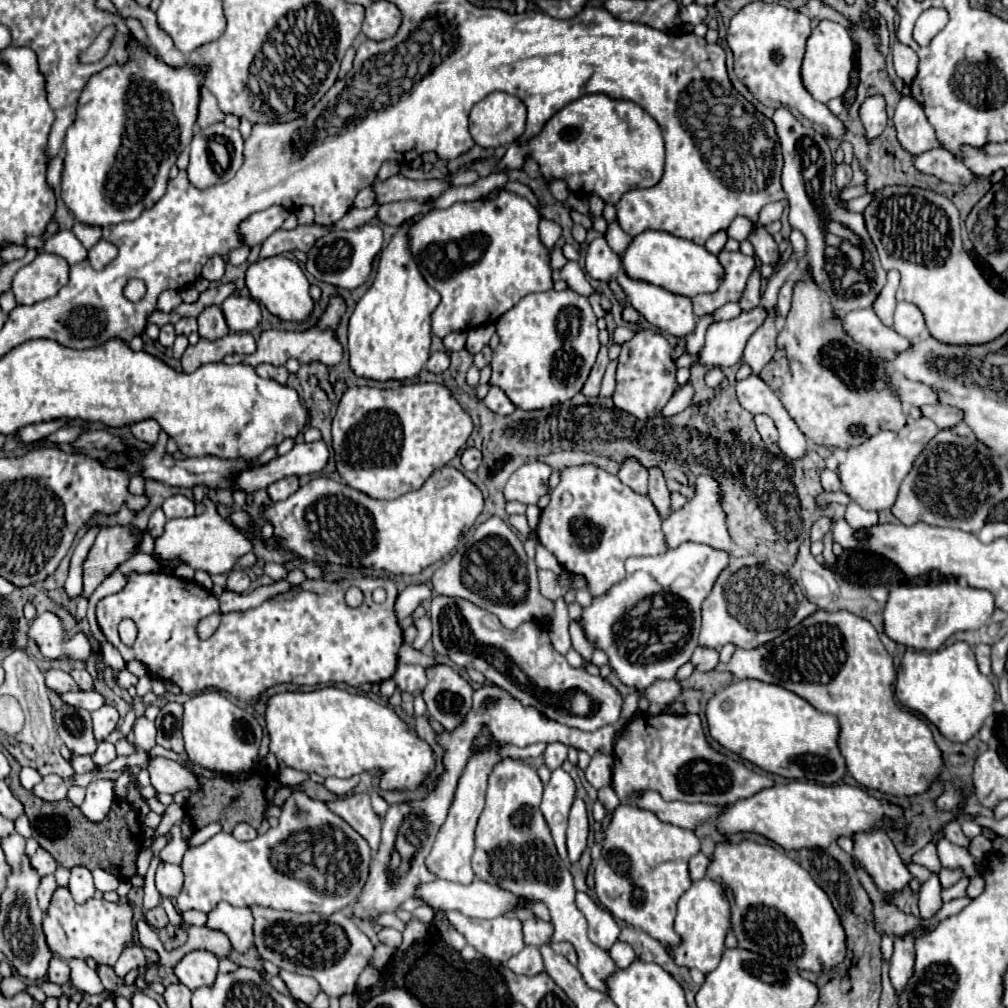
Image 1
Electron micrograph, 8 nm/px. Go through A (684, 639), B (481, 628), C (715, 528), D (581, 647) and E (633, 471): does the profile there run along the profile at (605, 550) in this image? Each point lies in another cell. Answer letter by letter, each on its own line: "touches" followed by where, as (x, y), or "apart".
A: touches (624, 569)
B: apart
C: touches (663, 535)
D: apart
E: touches (630, 488)

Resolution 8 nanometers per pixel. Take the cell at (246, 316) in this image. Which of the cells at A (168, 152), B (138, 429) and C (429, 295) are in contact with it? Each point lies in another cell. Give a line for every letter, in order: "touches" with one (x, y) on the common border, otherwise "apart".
A: apart
B: apart
C: apart

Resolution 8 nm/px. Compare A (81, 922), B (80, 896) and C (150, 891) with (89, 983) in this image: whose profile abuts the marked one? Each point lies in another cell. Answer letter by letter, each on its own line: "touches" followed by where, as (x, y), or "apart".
A: touches (77, 957)
B: apart
C: apart

